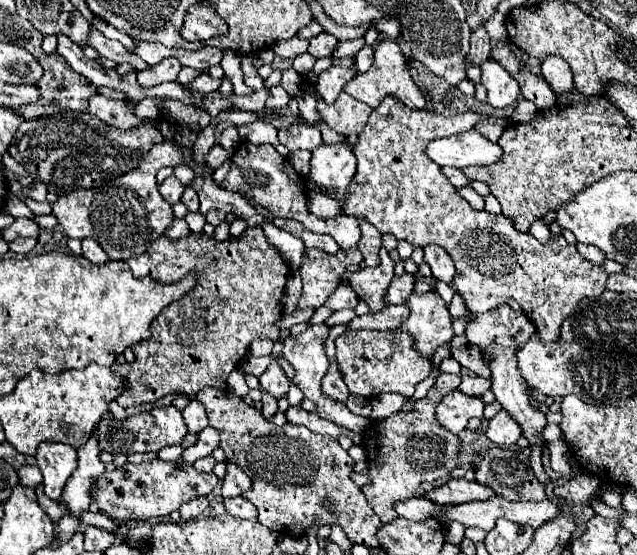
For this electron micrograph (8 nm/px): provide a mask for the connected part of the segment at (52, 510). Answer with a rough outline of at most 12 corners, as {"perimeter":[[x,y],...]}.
{"perimeter":[[42,483],[35,493],[40,507],[53,523],[54,535],[59,533],[57,521],[67,512],[65,505],[45,495]]}

